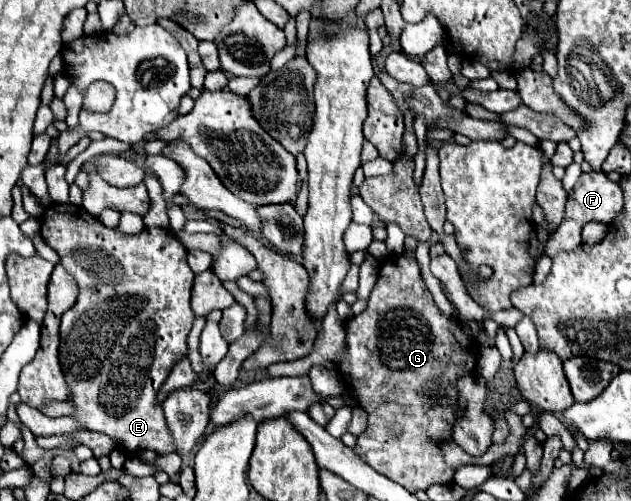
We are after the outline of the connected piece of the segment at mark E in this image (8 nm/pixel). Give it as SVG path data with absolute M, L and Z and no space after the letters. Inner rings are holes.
M52 203L44 209L40 231L60 259L60 265L78 283L78 299L62 315L60 325L60 363L70 385L70 403L76 407L78 419L88 431L106 433L122 451L152 449L160 453L176 451L176 443L164 419L162 407L156 407L158 389L164 385L170 369L186 357L186 337L192 329L194 311L190 309L190 289L194 273L186 263L188 251L178 241L172 229L146 227L138 235L122 235L116 229L104 227L96 217L90 217L84 207L72 203Z

